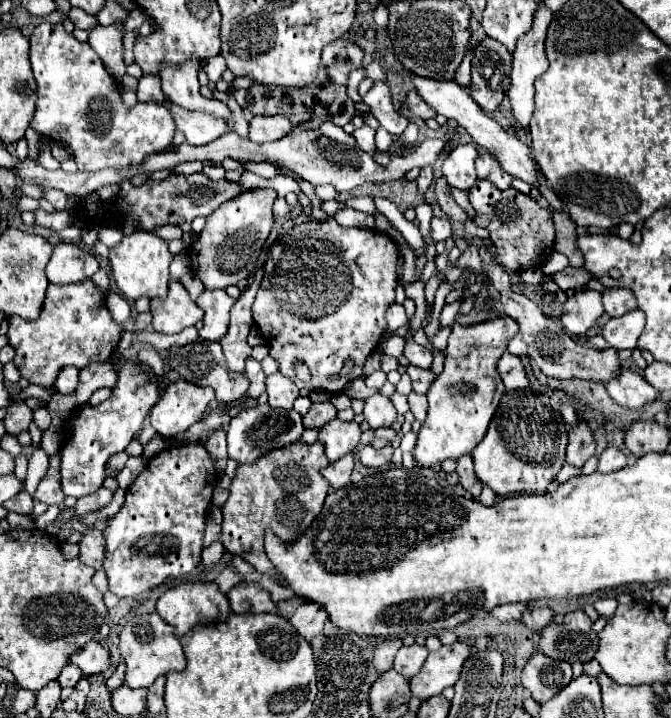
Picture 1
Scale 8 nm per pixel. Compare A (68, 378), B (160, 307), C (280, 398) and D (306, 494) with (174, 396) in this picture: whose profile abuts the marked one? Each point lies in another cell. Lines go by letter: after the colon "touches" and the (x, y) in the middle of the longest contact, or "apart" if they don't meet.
A: apart
B: apart
C: apart
D: apart

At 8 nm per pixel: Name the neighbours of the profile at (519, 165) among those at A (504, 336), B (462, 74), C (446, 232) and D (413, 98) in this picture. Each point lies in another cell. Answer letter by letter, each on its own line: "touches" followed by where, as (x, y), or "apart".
A: apart
B: touches (460, 84)
C: apart
D: touches (424, 101)

